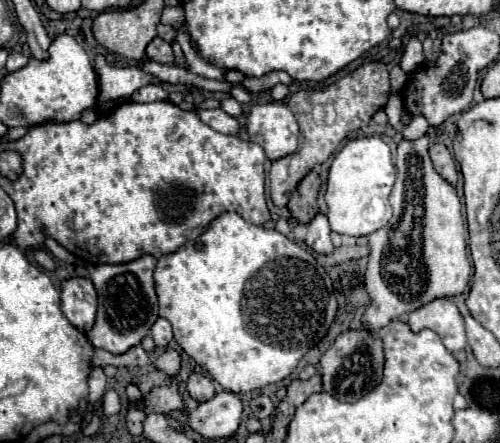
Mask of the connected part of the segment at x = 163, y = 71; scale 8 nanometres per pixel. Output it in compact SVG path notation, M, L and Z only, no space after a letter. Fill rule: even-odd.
M152 59L142 61L140 69L156 75L164 83L184 83L184 85L192 85L192 87L198 87L198 89L206 89L206 91L230 91L232 89L232 85L226 83L226 81L206 79L202 75L196 75L196 73L184 69L184 67L164 65L164 63L158 63L158 61L152 61Z

